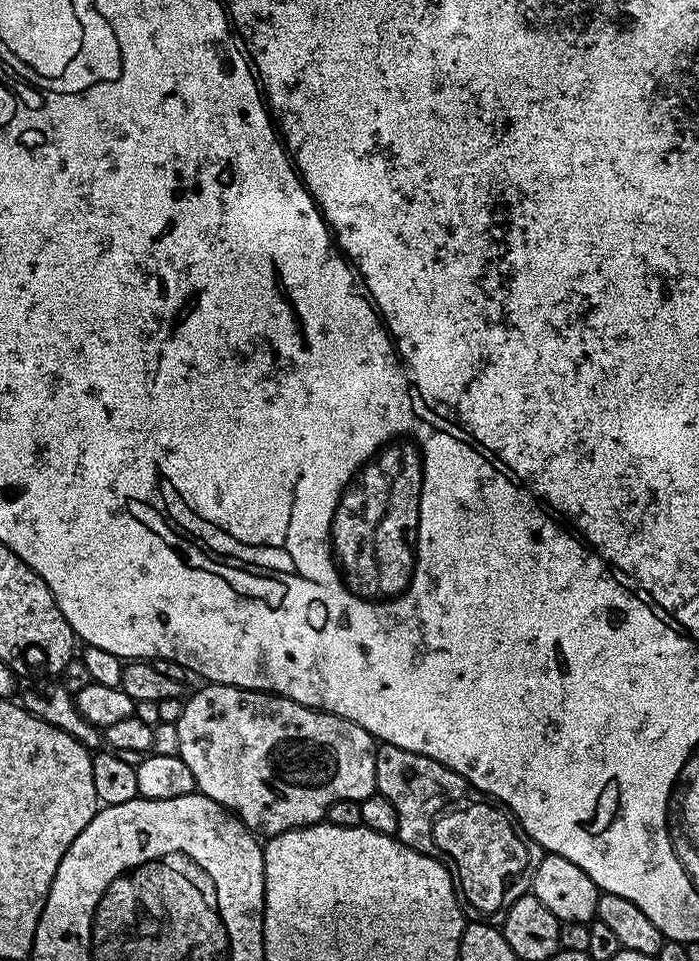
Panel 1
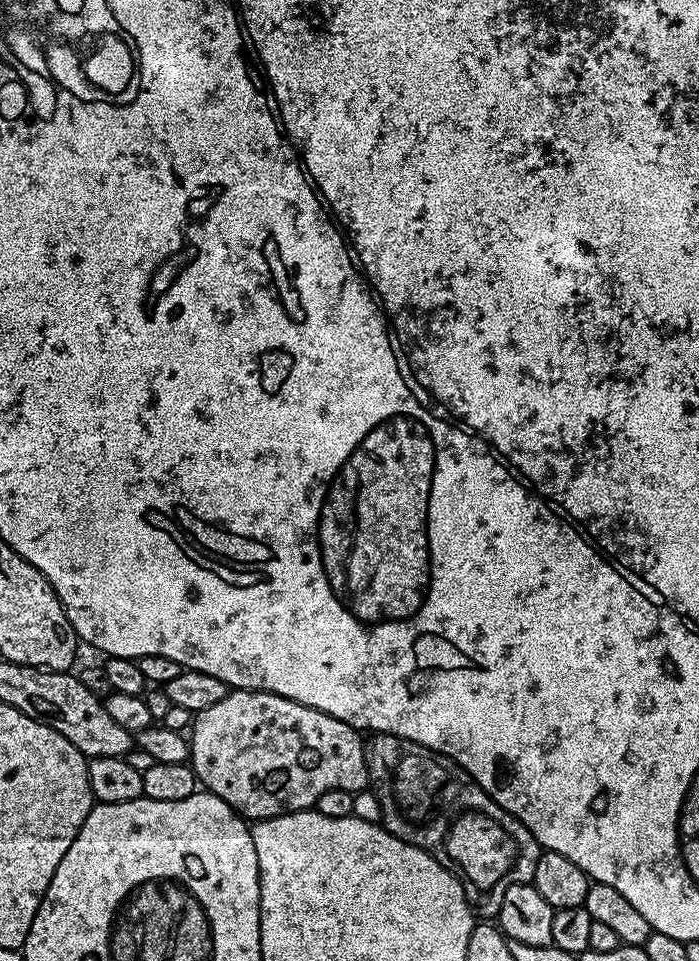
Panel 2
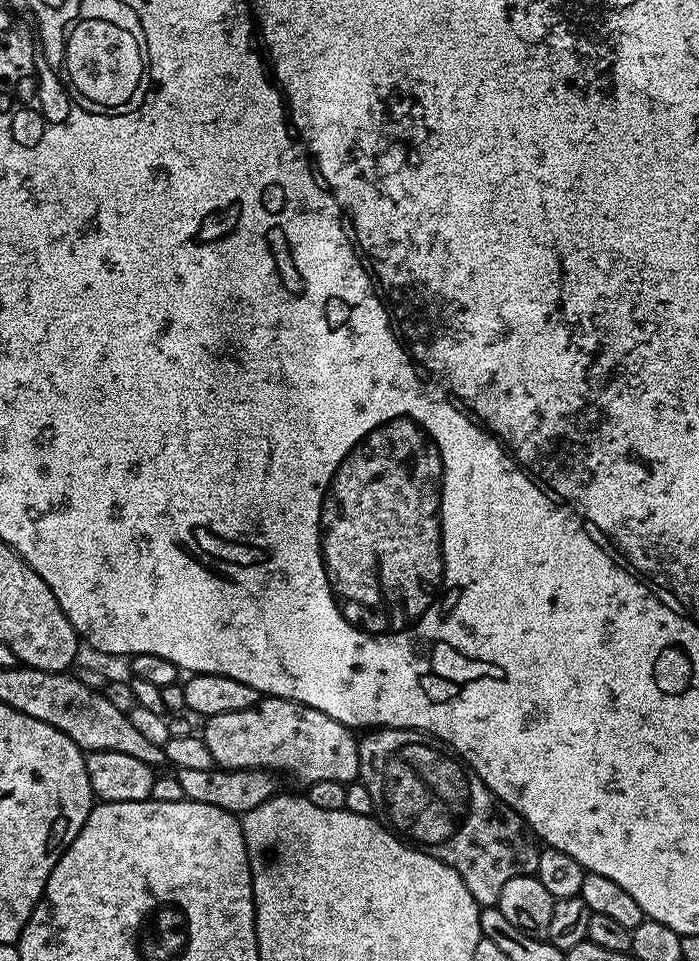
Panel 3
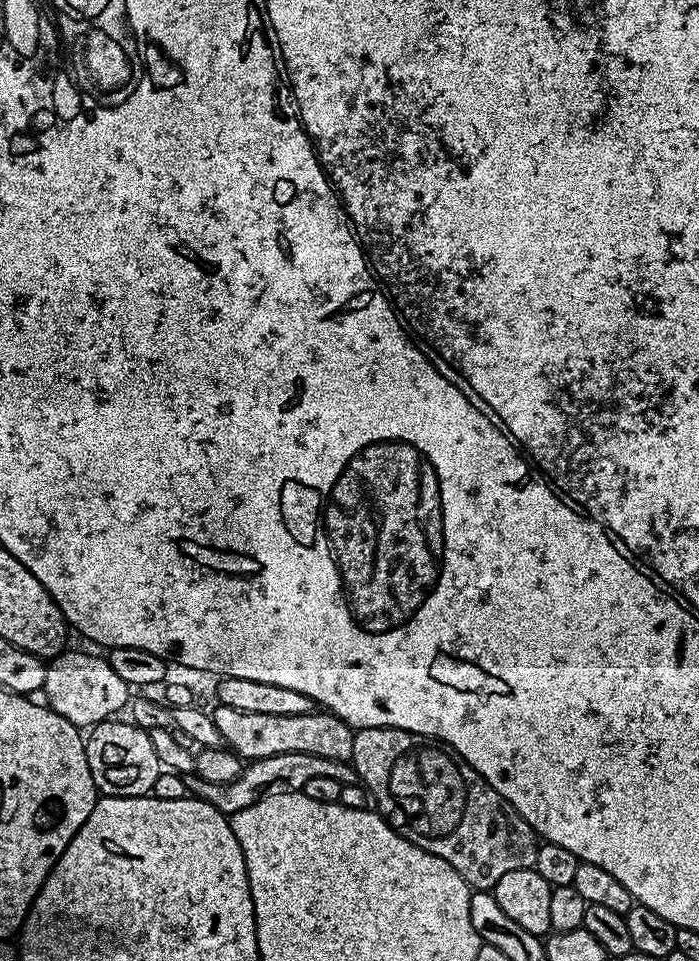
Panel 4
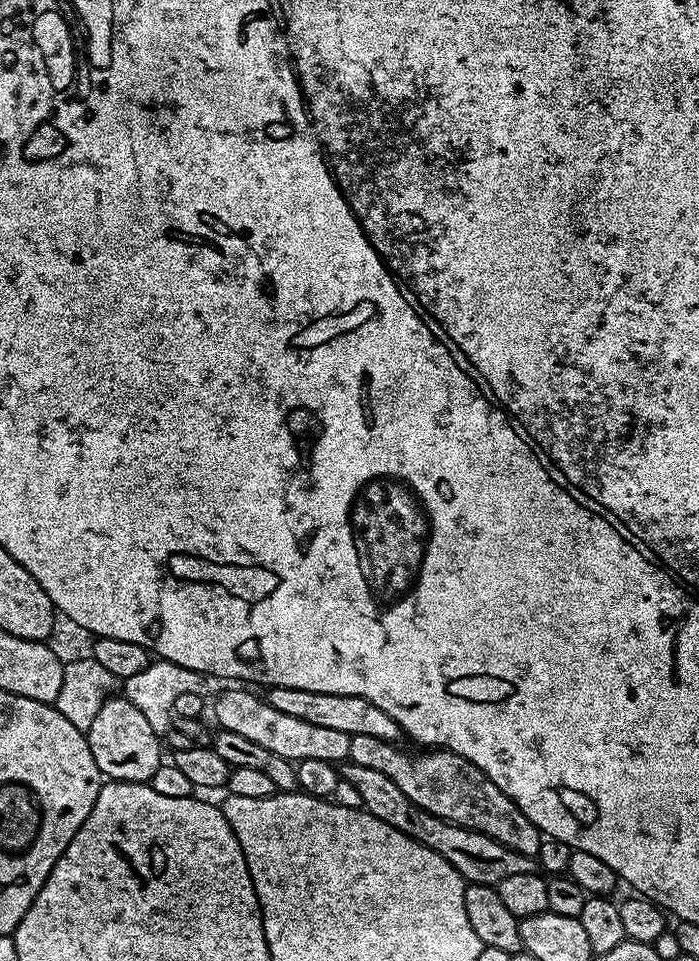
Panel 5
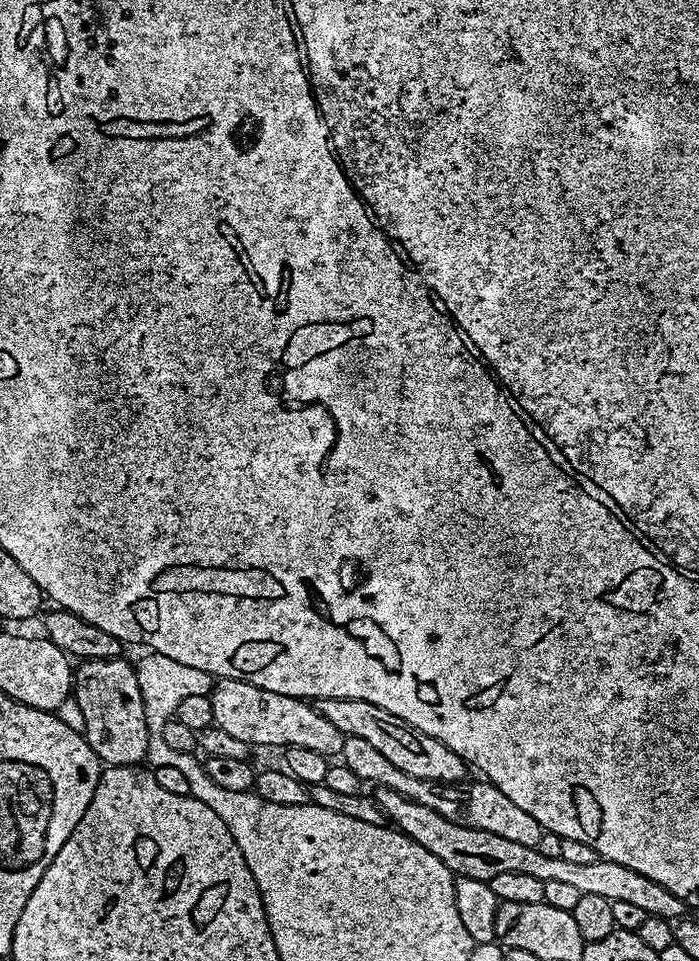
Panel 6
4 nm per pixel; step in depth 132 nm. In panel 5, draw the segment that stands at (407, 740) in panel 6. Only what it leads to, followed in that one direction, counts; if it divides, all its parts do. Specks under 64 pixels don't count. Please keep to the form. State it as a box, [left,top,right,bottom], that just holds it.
[266,686,402,742]

